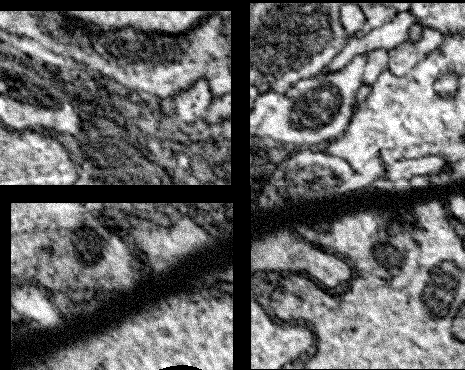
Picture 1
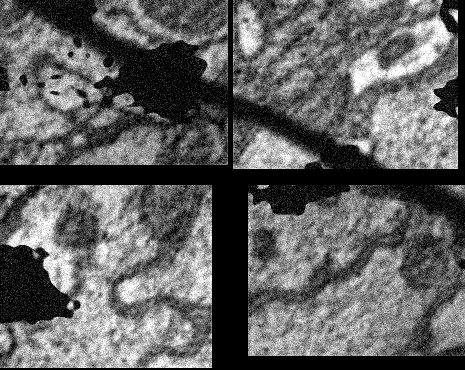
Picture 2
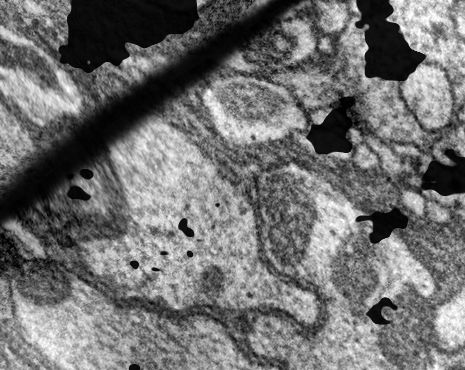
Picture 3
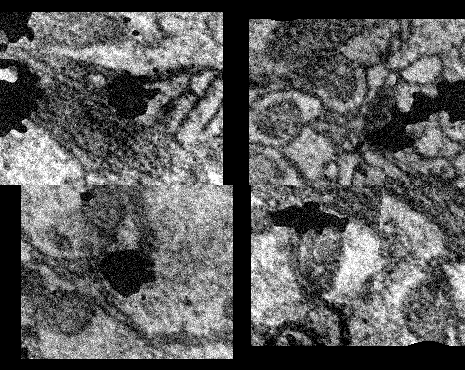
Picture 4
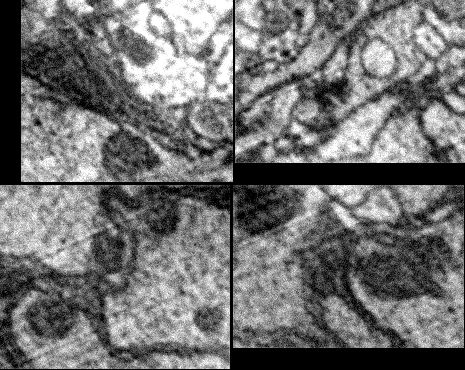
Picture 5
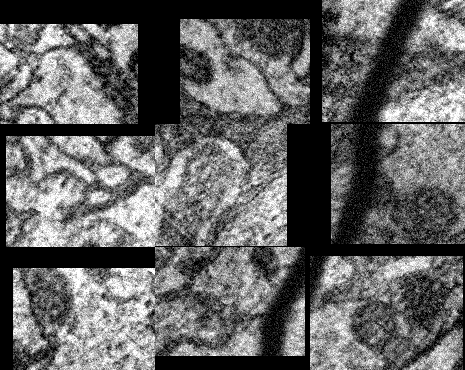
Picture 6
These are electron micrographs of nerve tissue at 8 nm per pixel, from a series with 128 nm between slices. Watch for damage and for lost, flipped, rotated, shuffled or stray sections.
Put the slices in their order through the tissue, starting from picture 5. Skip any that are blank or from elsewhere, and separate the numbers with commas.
5, 4, 3, 1, 2, 6

